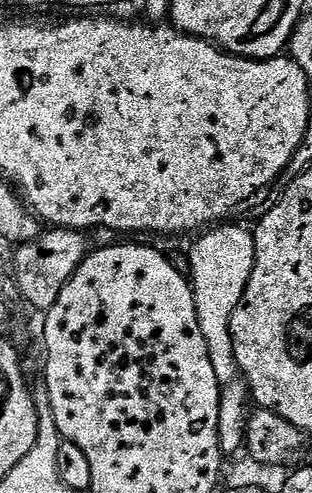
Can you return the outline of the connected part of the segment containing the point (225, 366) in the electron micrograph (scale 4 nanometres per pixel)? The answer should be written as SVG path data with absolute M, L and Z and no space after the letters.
M233 223L218 224L196 238L198 241L189 253L187 268L187 276L193 286L199 327L203 327L203 339L207 339L211 367L215 367L215 379L219 379L221 386L239 377L235 347L231 339L231 315L235 307L239 307L255 267L255 239L252 232L248 228L240 229L237 225L229 224Z

